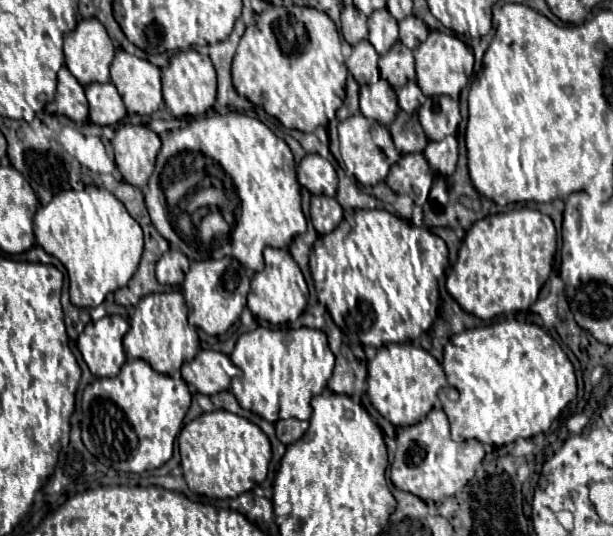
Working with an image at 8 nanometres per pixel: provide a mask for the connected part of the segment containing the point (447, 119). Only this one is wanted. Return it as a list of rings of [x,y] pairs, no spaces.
[[[446,95],[428,97],[418,109],[418,119],[430,141],[442,141],[457,131],[462,119],[459,101]]]

